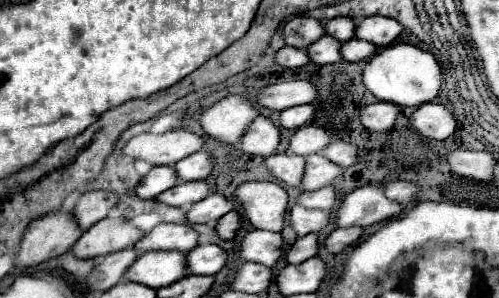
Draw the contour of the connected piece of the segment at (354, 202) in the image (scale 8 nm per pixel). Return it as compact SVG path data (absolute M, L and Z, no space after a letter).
M367 185L351 191L337 209L335 223L339 227L369 227L393 219L405 211L405 205L385 197L383 185Z

